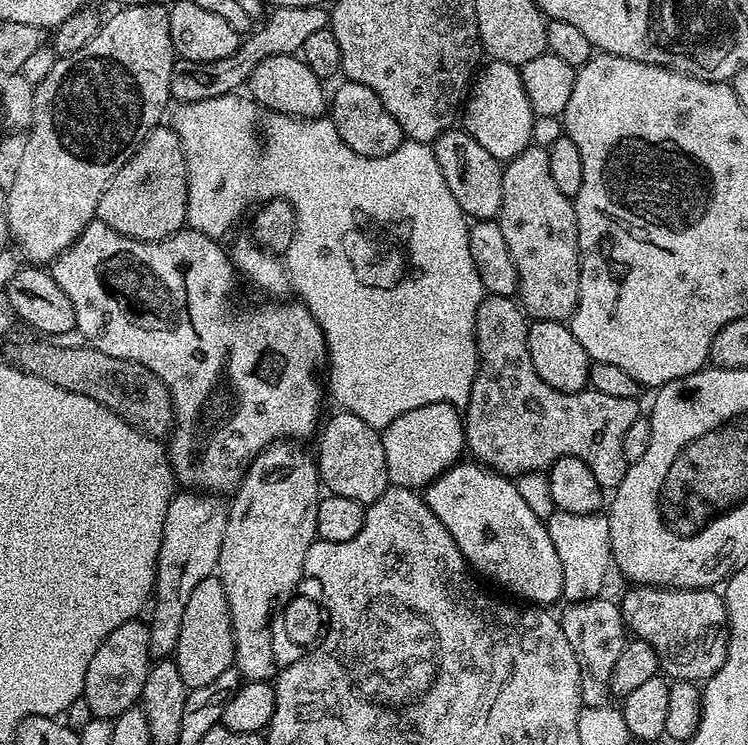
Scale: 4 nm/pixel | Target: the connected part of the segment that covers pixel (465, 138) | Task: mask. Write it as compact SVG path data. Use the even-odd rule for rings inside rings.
M460 126L443 132L436 139L434 147L438 166L442 166L442 178L446 178L446 186L450 186L450 194L454 194L464 215L473 221L495 221L502 206L504 169L501 161L496 160L494 154L489 154L483 146L478 146L478 142L474 142L474 138L470 138L470 134Z

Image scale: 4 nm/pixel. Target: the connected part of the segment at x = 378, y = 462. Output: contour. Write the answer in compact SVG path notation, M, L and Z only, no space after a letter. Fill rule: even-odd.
M336 410L327 420L328 417L318 432L320 449L315 449L314 452L323 487L331 495L354 498L354 502L365 506L382 498L384 491L390 487L383 435L377 429L366 426L366 422L358 418L358 414Z

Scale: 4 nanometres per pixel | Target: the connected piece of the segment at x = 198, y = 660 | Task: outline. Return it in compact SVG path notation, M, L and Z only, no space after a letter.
M213 574L198 582L194 594L190 594L186 614L182 614L182 634L178 634L174 659L178 672L182 674L182 682L191 690L198 686L210 686L210 682L214 682L218 674L233 667L235 658L234 634L226 590L219 575Z

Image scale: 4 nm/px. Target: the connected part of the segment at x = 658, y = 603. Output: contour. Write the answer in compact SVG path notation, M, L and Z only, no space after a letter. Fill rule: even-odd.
M632 586L619 601L627 631L645 640L660 659L660 672L669 681L710 679L728 657L728 611L723 595L710 588Z

